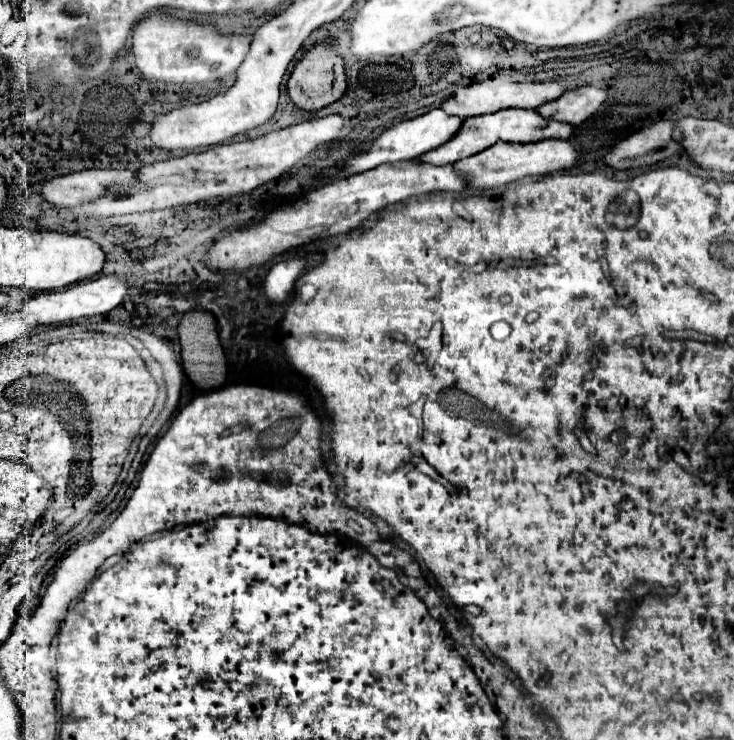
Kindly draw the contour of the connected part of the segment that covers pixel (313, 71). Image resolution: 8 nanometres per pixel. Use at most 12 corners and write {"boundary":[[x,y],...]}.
{"boundary":[[316,44],[294,66],[290,100],[306,112],[348,88],[334,46]]}

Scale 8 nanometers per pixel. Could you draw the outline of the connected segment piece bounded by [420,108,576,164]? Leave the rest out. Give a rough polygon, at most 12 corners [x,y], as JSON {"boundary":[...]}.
{"boundary":[[524,108],[466,118],[444,148],[420,156],[452,164],[500,140],[568,140],[572,124]]}

